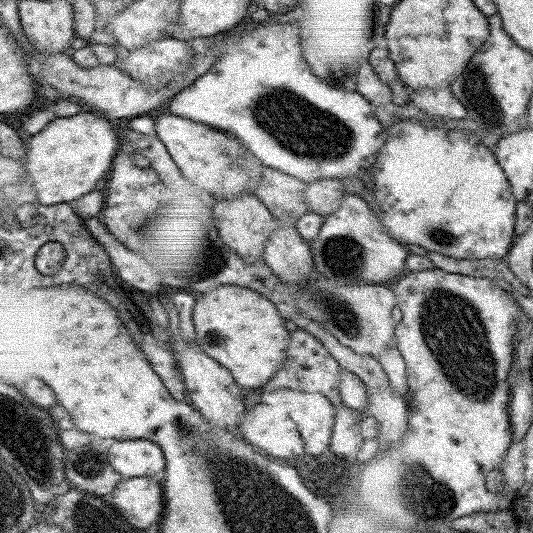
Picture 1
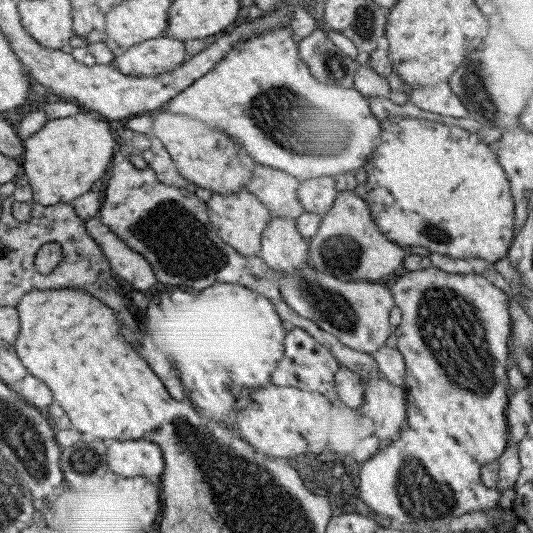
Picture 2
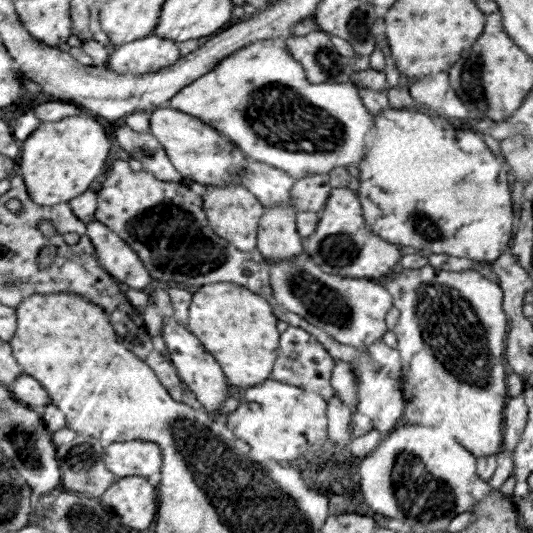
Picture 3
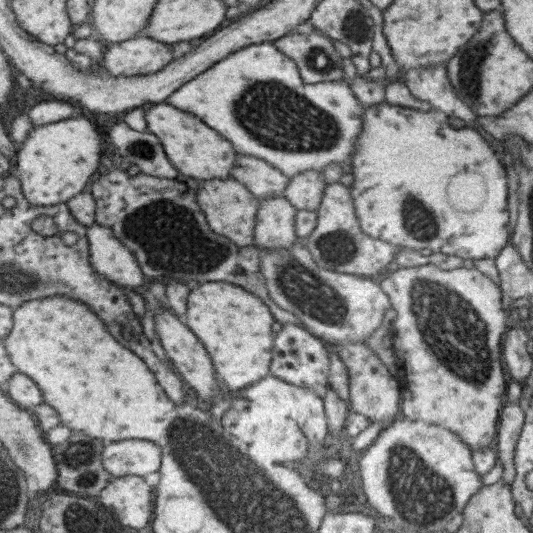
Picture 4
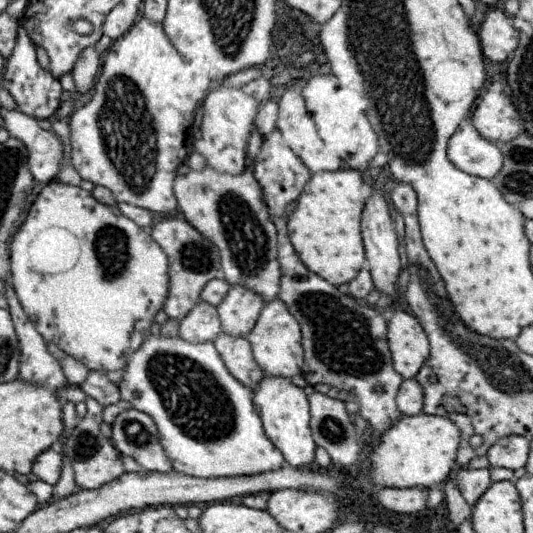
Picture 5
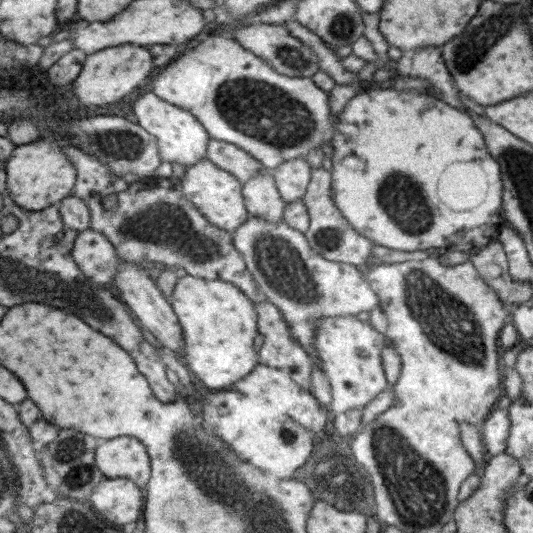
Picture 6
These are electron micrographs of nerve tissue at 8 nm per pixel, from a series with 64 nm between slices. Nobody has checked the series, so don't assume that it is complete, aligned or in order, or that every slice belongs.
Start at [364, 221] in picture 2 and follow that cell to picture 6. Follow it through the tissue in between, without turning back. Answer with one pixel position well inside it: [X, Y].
[331, 234]

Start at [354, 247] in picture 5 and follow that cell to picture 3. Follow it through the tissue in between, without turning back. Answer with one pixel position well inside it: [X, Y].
[240, 328]

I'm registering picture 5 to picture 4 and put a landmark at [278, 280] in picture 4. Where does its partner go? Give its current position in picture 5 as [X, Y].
[262, 249]

